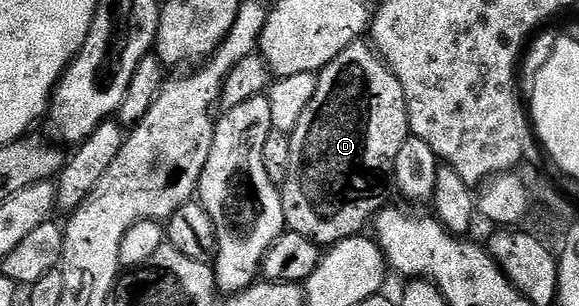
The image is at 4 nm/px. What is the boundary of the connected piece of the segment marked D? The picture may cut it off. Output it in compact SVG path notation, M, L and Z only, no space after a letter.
M371 43L351 44L349 48L342 50L342 54L338 54L338 58L334 58L325 68L321 68L318 75L320 78L318 90L314 94L314 98L310 98L310 106L306 106L302 118L298 118L298 126L290 134L290 174L286 174L286 182L282 185L280 197L287 231L302 234L302 238L310 238L321 246L331 246L351 236L361 235L365 231L364 227L367 224L369 227L375 221L376 215L389 203L388 188L390 192L390 181L396 170L398 150L402 150L402 146L409 143L410 129L408 126L408 103L406 94L402 90L402 82L398 82L398 78L380 59Z

